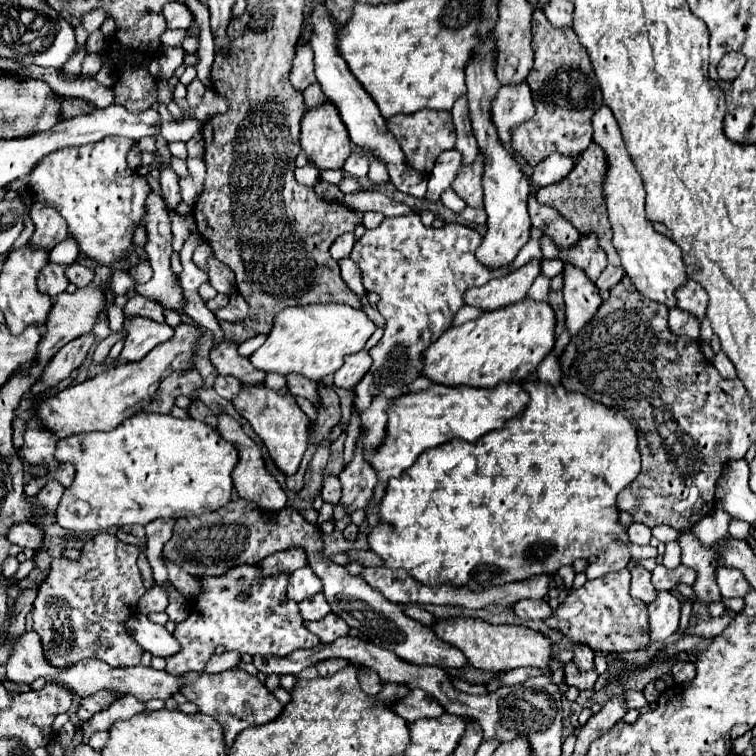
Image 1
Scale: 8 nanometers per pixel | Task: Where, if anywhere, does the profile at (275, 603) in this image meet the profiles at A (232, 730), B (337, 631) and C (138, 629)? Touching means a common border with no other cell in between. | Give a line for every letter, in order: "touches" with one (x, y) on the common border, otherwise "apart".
A: touches (191, 672)
B: touches (310, 631)
C: touches (179, 644)

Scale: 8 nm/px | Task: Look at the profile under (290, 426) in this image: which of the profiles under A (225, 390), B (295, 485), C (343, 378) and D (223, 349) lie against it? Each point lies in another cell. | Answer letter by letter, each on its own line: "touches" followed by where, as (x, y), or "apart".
A: touches (238, 392)
B: touches (299, 463)
C: apart
D: touches (252, 384)

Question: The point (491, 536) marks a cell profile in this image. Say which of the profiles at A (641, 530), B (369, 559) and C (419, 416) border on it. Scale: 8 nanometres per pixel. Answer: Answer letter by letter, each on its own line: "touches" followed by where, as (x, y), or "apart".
A: touches (628, 535)
B: touches (379, 556)
C: touches (464, 439)

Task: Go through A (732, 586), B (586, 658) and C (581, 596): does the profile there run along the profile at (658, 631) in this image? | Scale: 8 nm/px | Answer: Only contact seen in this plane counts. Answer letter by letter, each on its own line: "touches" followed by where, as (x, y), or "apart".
A: apart
B: apart
C: touches (648, 622)

